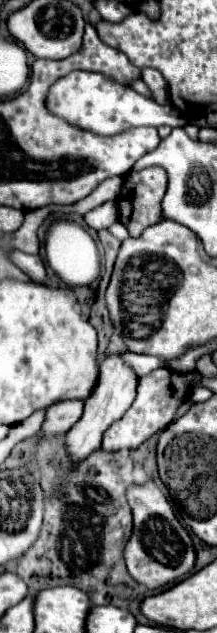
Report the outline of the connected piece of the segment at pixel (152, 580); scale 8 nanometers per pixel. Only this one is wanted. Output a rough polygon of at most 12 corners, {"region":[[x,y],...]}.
{"region":[[152,480],[126,496],[130,576],[148,590],[188,576],[196,550]]}

